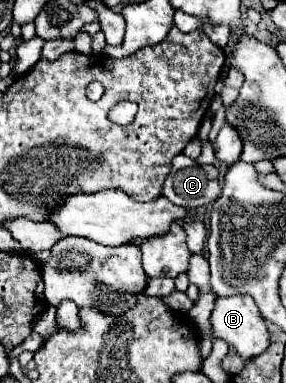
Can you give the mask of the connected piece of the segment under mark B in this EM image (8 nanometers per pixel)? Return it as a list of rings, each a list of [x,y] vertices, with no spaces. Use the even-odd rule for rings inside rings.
[[[250,295],[216,297],[214,309],[210,315],[210,325],[212,325],[212,335],[216,339],[226,341],[230,347],[234,347],[242,355],[242,359],[252,359],[252,355],[260,355],[270,345],[270,333]]]

